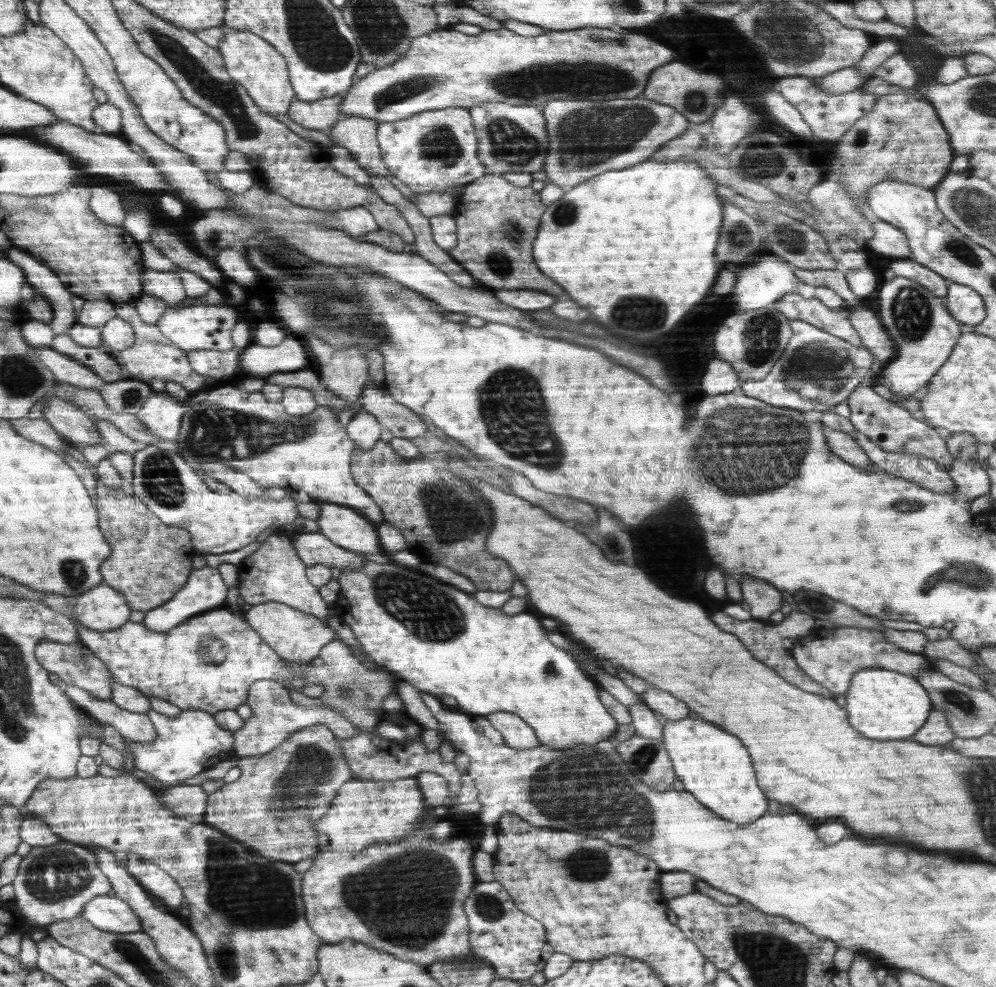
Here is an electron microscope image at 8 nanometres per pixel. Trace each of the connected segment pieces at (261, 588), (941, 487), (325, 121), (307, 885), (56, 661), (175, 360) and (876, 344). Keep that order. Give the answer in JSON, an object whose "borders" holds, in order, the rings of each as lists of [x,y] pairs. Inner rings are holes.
{"borders":[[[[281,533],[269,535],[260,547],[244,561],[238,564],[238,587],[240,590],[240,602],[242,604],[256,605],[276,601],[296,610],[304,611],[306,614],[312,614],[320,618],[322,622],[330,623],[330,626],[336,632],[336,640],[342,642],[350,648],[354,647],[365,657],[368,657],[362,649],[362,645],[356,641],[352,629],[342,623],[338,617],[331,616],[332,608],[324,602],[319,594],[319,588],[310,584],[306,579],[305,568],[307,567],[296,554],[292,537],[286,537]]],[[[856,431],[855,440],[876,466],[878,473],[890,473],[897,477],[904,477],[910,482],[941,493],[953,493],[955,484],[946,469],[936,464],[932,459],[920,455],[885,451],[877,445],[867,434]]],[[[342,95],[314,102],[295,99],[288,110],[288,116],[303,128],[327,133],[332,130],[332,126],[336,126],[338,121],[346,116],[340,111],[340,104],[344,98],[346,96]]],[[[428,812],[423,816],[422,826],[398,842],[376,844],[362,852],[318,854],[312,868],[304,874],[304,902],[308,902],[308,922],[312,922],[312,928],[316,926],[315,933],[332,944],[358,941],[427,968],[436,961],[468,955],[471,944],[468,944],[469,918],[465,901],[477,884],[472,872],[474,850],[460,836],[450,836],[443,843],[431,841],[428,830],[439,821]]],[[[40,640],[40,644],[35,648],[35,657],[43,664],[49,673],[58,678],[59,683],[64,685],[74,685],[83,688],[93,697],[108,700],[112,696],[112,684],[115,680],[105,662],[92,654],[83,644],[60,644],[52,640]]],[[[121,302],[112,305],[115,308],[117,316],[127,320],[135,332],[134,344],[130,348],[119,351],[122,364],[132,374],[132,378],[140,379],[145,383],[148,380],[174,382],[174,384],[180,384],[189,393],[198,392],[198,388],[206,382],[206,378],[200,376],[195,370],[190,370],[187,352],[174,343],[171,343],[168,337],[162,334],[156,325],[144,322],[135,307],[135,302]]],[[[872,302],[866,306],[855,308],[848,312],[851,325],[857,330],[858,336],[866,347],[878,361],[885,364],[893,360],[895,356],[895,346],[889,337],[888,331],[881,324],[879,315]]]]}

